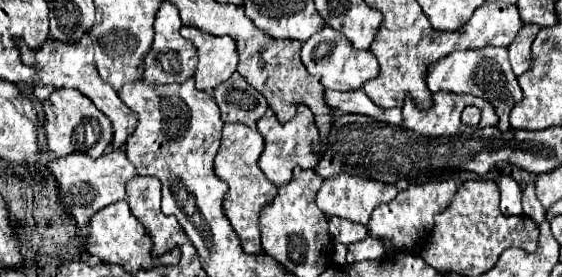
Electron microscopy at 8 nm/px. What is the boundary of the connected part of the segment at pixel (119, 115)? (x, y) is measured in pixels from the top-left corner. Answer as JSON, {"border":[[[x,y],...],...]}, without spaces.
{"border":[[[85,35],[79,43],[71,45],[71,43],[61,43],[61,41],[53,41],[53,43],[45,43],[41,49],[37,51],[31,51],[23,41],[17,41],[19,47],[23,49],[21,51],[21,57],[23,57],[23,63],[31,65],[31,67],[37,67],[37,75],[33,79],[33,85],[43,85],[43,83],[51,83],[55,85],[57,89],[77,89],[81,91],[85,97],[89,97],[93,101],[93,105],[105,113],[109,117],[109,121],[113,123],[113,143],[111,147],[117,149],[117,151],[125,151],[125,143],[127,143],[127,137],[135,131],[137,127],[137,115],[135,111],[131,111],[127,105],[121,103],[119,95],[115,93],[115,89],[105,83],[99,73],[97,73],[97,67],[95,67],[94,59],[94,46],[93,41],[89,35]]]}

